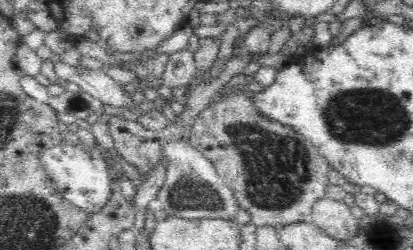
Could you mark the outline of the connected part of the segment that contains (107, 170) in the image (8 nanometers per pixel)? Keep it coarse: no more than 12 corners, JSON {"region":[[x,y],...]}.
{"region":[[63,140],[40,153],[62,198],[90,217],[122,176],[99,144]]}

